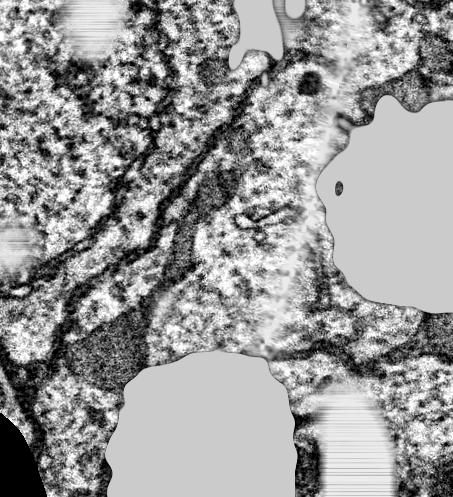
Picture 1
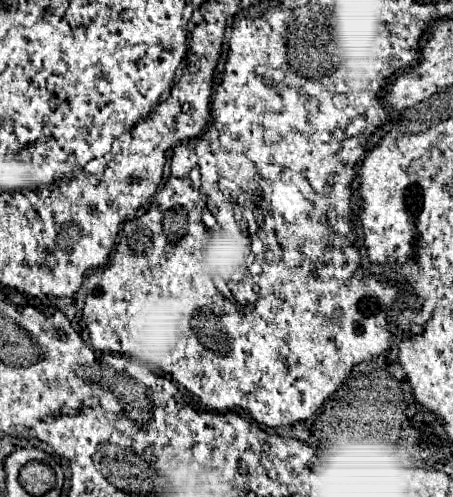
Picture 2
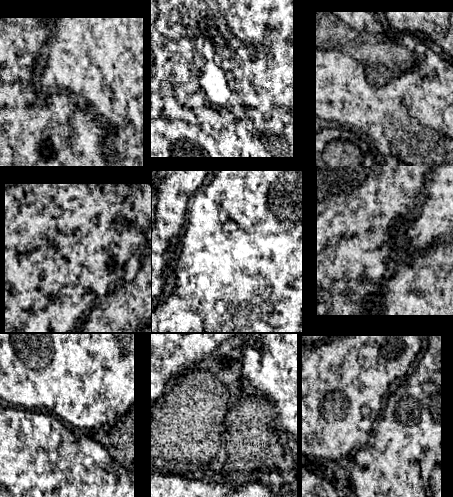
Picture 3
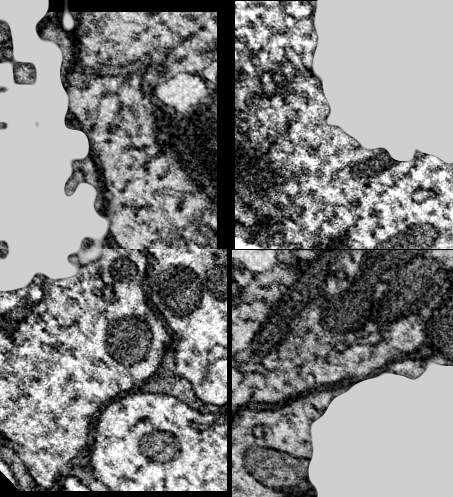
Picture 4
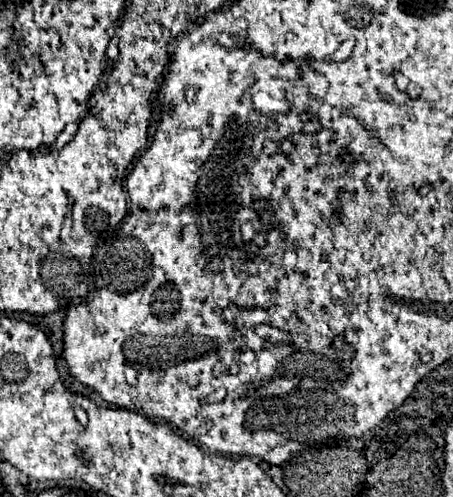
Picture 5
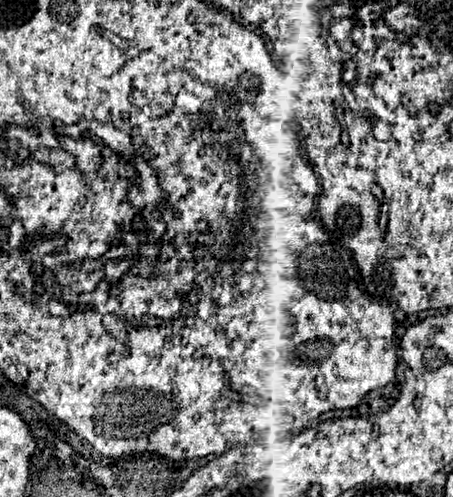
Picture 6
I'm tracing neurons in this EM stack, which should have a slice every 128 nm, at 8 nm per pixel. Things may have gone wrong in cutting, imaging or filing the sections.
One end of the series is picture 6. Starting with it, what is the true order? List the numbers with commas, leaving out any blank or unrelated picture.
6, 5, 4, 3, 2, 1

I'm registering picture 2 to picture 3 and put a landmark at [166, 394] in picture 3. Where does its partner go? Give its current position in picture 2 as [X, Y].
[344, 399]

